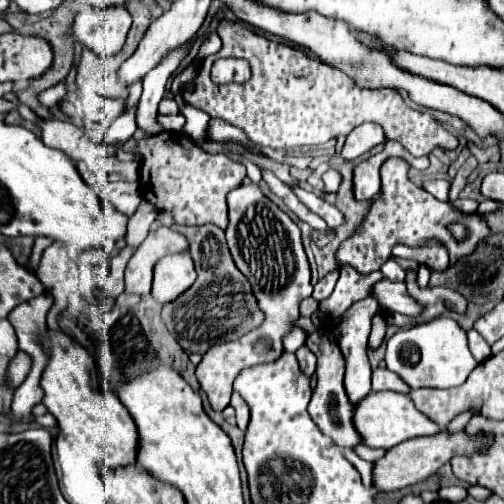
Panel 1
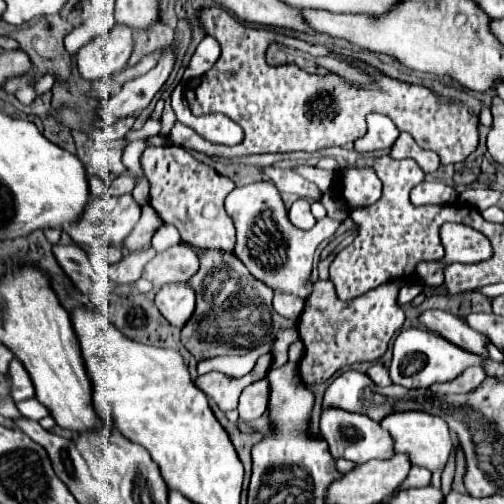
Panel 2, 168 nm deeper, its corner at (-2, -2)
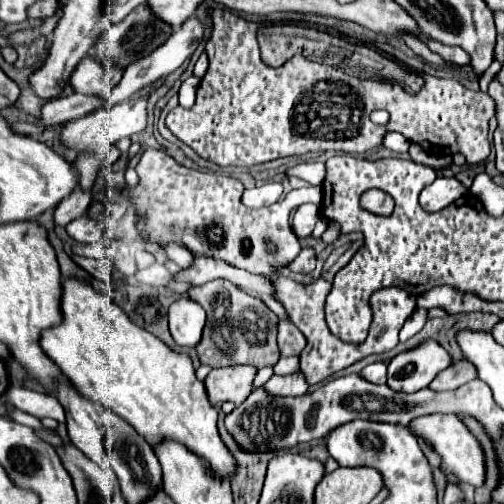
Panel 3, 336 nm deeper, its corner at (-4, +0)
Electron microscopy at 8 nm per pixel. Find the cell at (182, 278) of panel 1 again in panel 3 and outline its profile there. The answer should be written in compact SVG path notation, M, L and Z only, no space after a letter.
M179 299L169 307L169 331L177 345L197 347L205 327L205 311L191 299Z

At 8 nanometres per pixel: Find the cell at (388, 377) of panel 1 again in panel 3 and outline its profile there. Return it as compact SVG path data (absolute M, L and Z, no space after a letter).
M371 363L361 371L361 377L369 383L385 383L387 381L387 365L385 363Z

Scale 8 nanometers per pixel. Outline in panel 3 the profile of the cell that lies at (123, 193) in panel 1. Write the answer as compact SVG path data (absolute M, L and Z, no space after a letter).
M79 217L75 221L71 221L67 225L67 233L69 237L73 237L77 243L95 243L103 237L103 229L99 227L99 223L95 223L93 219Z

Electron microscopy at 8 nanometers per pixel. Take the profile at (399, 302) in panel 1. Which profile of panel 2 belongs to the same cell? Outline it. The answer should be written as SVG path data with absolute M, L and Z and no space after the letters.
M427 309L427 311L419 311L419 321L443 335L447 341L471 351L471 353L479 353L479 355L487 355L485 353L485 343L487 343L487 337L473 331L465 321L461 321L459 317L447 313L447 311L437 311L437 309Z

